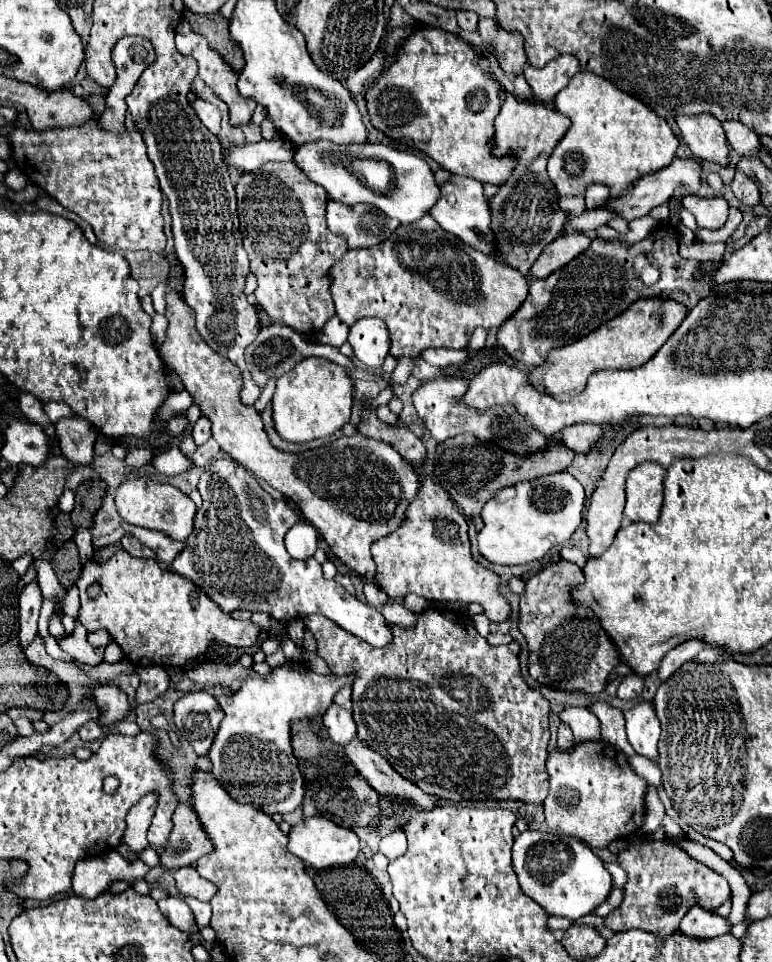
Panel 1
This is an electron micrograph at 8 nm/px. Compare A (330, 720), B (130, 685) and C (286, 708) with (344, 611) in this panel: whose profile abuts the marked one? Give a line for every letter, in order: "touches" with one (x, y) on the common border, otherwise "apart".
A: apart
B: apart
C: apart

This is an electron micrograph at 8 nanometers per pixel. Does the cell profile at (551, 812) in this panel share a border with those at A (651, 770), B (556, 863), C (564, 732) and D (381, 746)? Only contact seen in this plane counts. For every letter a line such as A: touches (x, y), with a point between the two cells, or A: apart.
A: touches (637, 774)
B: touches (573, 837)
C: touches (564, 751)
D: touches (548, 778)

